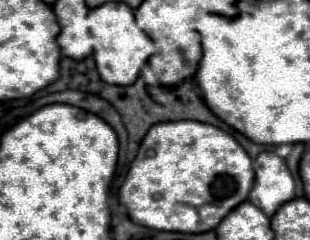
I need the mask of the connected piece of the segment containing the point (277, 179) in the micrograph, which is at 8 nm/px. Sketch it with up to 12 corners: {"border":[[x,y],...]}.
{"border":[[282,157],[254,159],[250,203],[272,217],[294,199],[294,179]]}

